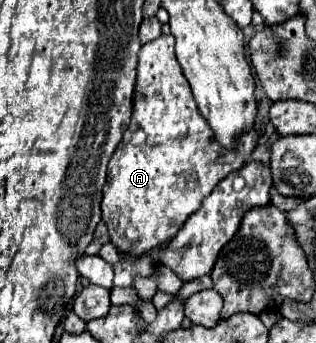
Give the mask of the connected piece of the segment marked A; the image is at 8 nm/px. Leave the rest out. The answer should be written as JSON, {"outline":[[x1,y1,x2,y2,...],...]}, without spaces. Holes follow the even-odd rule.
{"outline":[[161,35,139,51,133,117,127,133,109,161,101,209,111,243,133,257,141,257,153,247,171,241,215,185,247,163,261,137,259,127,253,125,249,133,239,137,233,149,215,143,213,131,201,117,191,87,177,63,173,35],[135,127,147,135,145,143,137,147,131,143]]}

